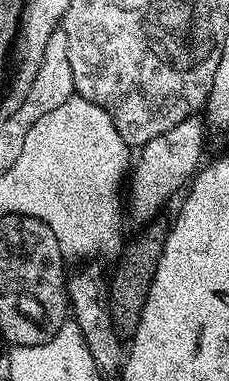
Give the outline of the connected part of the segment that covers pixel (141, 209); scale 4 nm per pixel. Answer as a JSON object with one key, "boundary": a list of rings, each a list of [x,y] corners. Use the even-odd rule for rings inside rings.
{"boundary":[[[191,115],[168,132],[153,137],[152,141],[138,148],[139,160],[136,163],[134,160],[129,187],[131,183],[131,215],[139,225],[146,225],[156,218],[162,212],[159,210],[174,197],[175,191],[182,192],[195,178],[204,162],[205,135],[207,128],[204,120],[200,116]]]}

